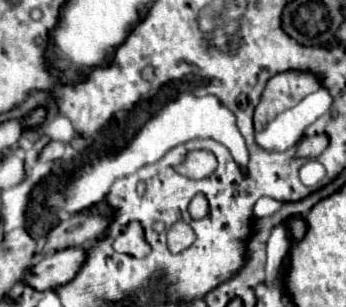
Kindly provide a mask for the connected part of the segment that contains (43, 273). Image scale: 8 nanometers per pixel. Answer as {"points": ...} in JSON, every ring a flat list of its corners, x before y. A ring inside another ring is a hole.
{"points":[[66,248,40,258,24,280,36,290,54,290,68,284,86,262,86,248]]}

